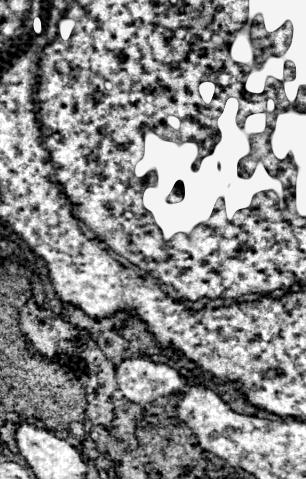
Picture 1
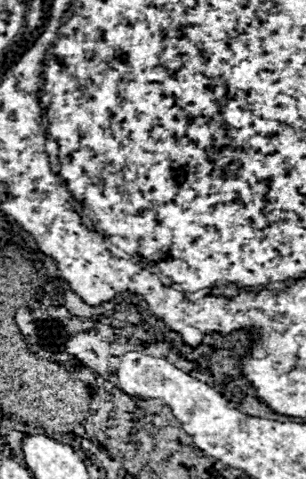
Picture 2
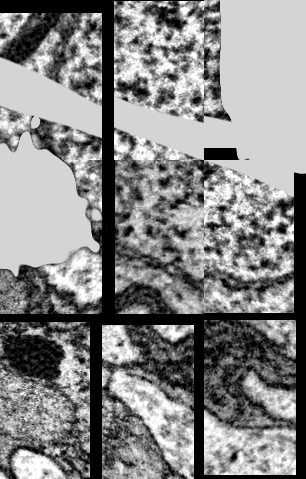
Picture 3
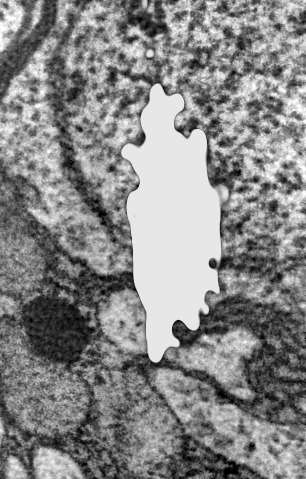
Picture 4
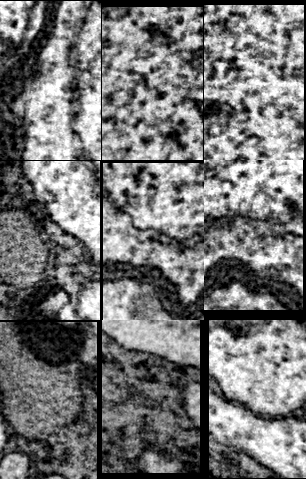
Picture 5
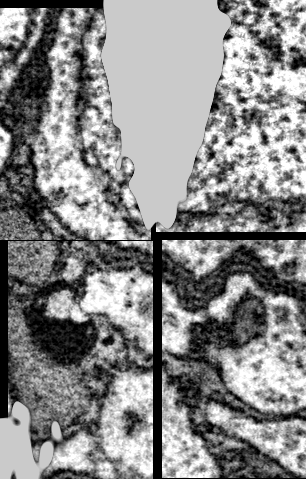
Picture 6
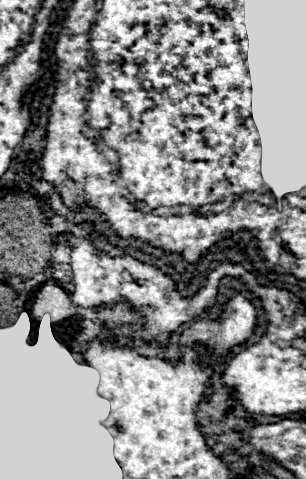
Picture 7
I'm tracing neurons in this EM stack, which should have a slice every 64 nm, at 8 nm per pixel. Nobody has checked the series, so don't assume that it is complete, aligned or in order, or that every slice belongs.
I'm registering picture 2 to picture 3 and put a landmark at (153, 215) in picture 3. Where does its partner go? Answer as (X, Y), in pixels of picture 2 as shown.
(145, 210)

